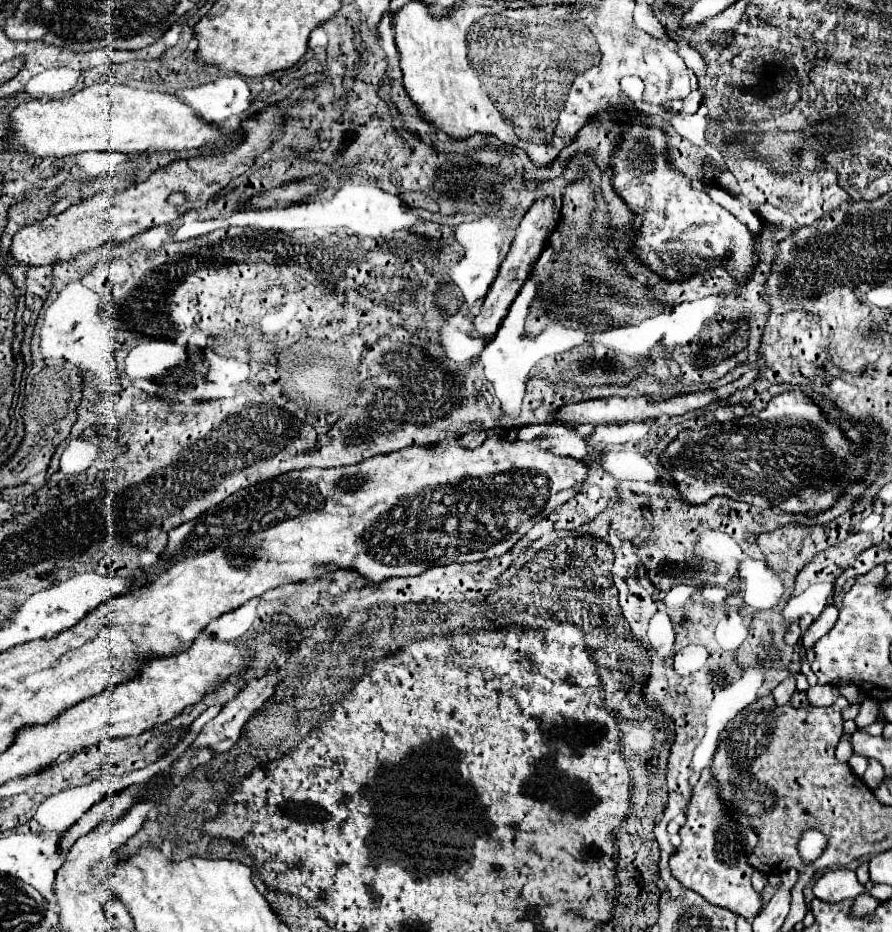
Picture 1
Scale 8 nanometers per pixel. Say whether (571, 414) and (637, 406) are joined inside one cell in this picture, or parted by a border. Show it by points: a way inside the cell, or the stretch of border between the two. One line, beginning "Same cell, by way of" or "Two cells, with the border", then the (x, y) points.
Same cell, by way of (604, 411)

